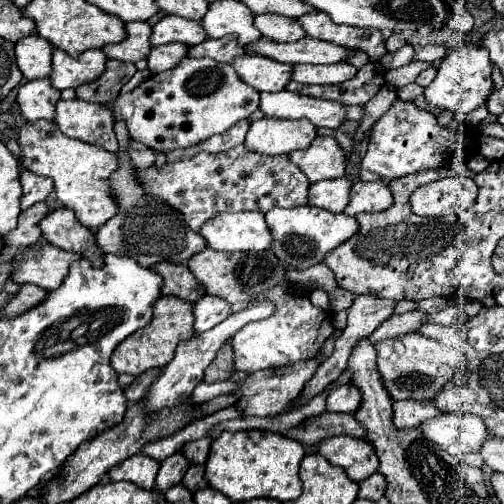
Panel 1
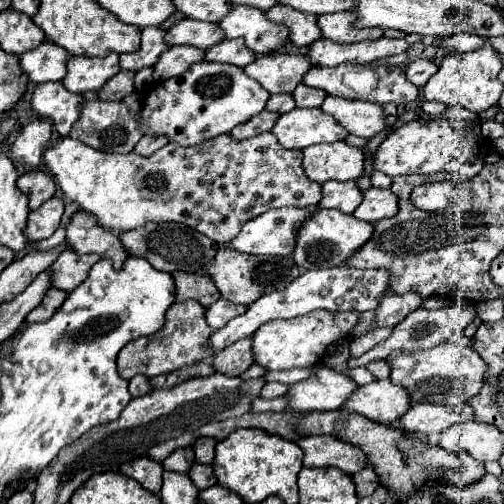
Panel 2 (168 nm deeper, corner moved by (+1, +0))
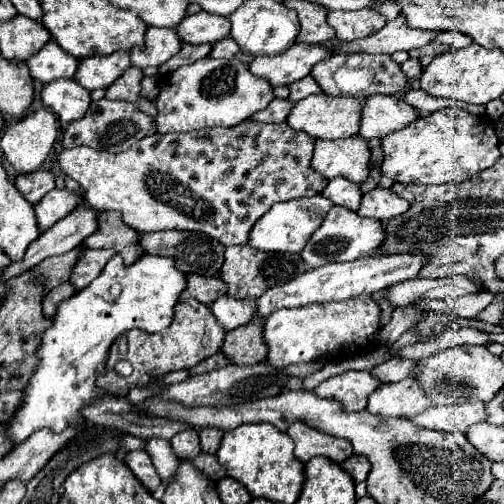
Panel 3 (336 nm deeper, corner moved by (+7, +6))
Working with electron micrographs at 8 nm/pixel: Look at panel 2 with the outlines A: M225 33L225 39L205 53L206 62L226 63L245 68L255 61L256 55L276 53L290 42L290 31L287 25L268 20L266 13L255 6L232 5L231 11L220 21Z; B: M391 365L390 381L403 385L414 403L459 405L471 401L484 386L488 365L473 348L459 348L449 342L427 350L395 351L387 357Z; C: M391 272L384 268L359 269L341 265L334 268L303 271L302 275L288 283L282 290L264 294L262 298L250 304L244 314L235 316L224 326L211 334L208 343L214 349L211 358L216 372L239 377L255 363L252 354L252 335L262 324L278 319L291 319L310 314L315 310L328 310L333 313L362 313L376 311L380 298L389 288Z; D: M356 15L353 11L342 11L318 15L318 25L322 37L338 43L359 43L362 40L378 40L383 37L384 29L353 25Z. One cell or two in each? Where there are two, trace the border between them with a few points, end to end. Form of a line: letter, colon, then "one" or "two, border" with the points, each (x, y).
A: two, border (225, 39), (241, 37), (245, 45), (255, 55)
B: one
C: two, border (251, 337), (239, 338), (214, 353)
D: one

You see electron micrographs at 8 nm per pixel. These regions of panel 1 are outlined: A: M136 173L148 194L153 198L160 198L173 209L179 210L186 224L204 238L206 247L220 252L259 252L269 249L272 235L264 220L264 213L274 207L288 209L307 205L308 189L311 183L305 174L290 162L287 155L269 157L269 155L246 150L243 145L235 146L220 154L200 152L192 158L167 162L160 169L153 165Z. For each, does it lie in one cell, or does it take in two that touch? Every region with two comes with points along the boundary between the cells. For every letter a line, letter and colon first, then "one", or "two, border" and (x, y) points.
A: two, border (264, 212), (256, 210), (223, 211), (210, 217), (199, 228), (199, 231)

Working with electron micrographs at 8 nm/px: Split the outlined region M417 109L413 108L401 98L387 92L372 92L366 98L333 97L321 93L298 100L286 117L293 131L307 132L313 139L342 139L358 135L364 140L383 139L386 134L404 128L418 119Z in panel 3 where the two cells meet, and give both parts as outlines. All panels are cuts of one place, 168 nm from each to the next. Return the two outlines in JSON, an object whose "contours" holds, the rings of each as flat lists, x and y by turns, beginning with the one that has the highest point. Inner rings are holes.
{"contours":[[[372,92,361,109,358,136,366,141,383,139,389,132,404,128,418,117,417,109,405,100,387,92]],[[321,93,311,95,298,100,289,111,286,117,288,124,293,131,307,132,313,139,342,139,358,135,360,125,360,114,366,98,333,97]]]}

